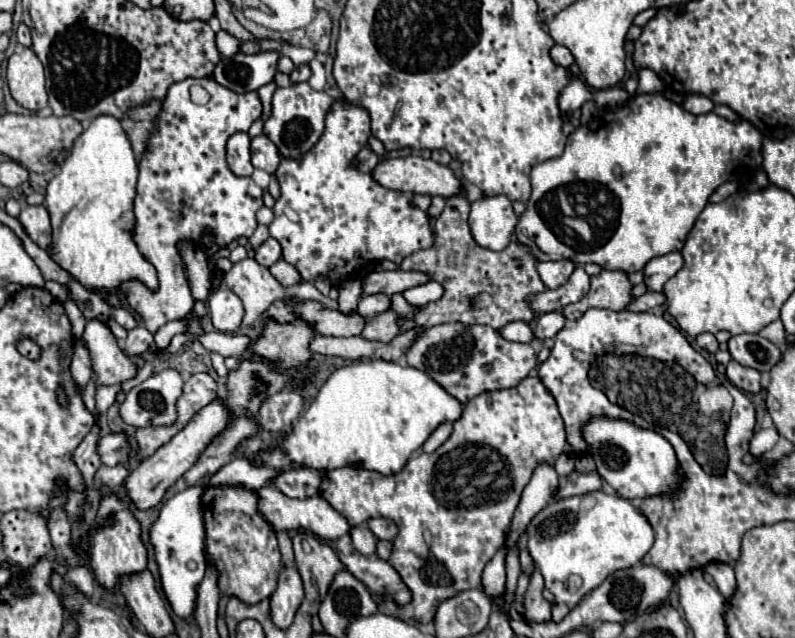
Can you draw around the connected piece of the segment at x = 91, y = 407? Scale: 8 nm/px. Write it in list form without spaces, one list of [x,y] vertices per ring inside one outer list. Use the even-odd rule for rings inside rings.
[[[89,382],[85,392],[83,392],[83,404],[89,412],[95,412],[95,388],[97,388],[95,382]]]

